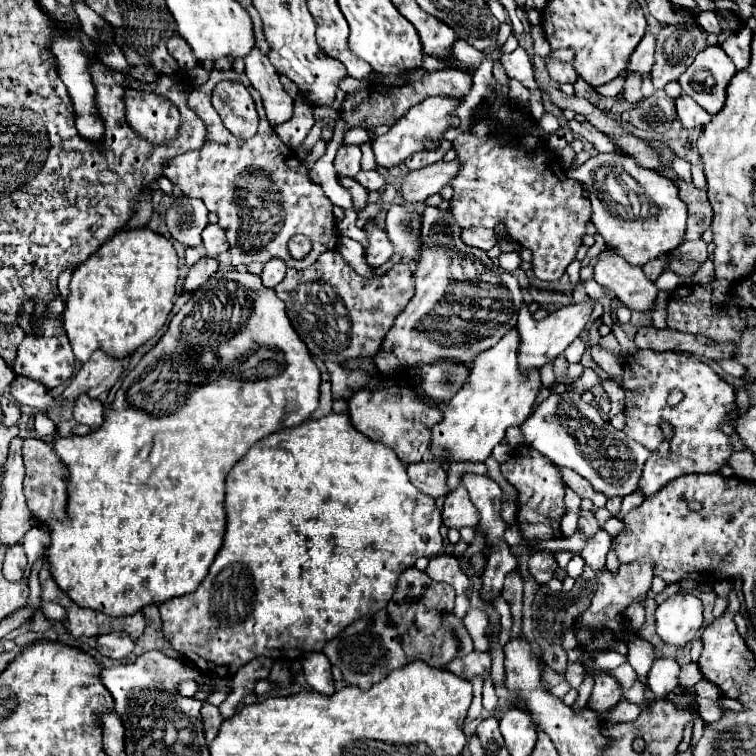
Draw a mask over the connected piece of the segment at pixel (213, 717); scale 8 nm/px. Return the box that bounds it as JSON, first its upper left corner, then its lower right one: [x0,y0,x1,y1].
[202,704,224,740]

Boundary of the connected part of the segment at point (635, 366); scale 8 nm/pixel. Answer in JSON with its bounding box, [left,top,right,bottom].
[620,350,736,498]

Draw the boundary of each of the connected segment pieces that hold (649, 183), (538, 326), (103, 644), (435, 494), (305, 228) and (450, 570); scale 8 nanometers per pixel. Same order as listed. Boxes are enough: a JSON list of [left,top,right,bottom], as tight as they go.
[[590,156,688,266],[517,298,596,370],[96,632,134,660],[408,462,448,498],[164,70,338,270],[426,554,470,618]]

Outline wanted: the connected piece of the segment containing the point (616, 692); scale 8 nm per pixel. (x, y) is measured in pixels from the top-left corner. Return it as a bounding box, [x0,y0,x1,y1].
[588,672,622,718]

